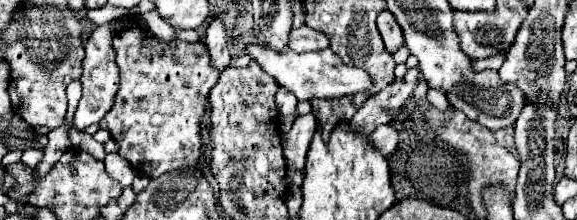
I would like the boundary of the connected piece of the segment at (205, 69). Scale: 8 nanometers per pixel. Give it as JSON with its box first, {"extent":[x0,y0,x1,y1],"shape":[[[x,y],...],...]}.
{"extent":[100,24,220,178],"shape":[[[132,24],[122,28],[112,42],[116,50],[116,64],[120,68],[120,88],[114,98],[114,106],[100,120],[100,128],[108,130],[118,142],[118,154],[126,158],[138,174],[148,178],[158,178],[182,166],[194,166],[200,158],[200,122],[206,112],[208,94],[220,78],[218,68],[210,64],[210,54],[202,42],[172,40],[172,44],[162,42],[148,34],[146,28]]]}

